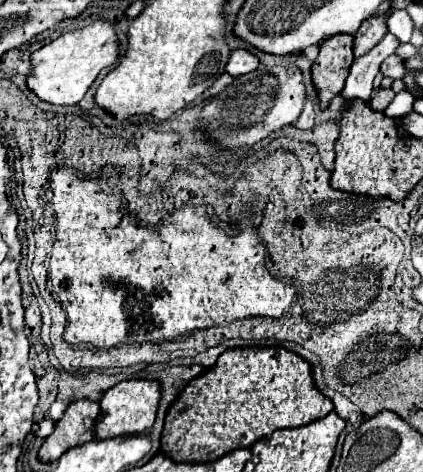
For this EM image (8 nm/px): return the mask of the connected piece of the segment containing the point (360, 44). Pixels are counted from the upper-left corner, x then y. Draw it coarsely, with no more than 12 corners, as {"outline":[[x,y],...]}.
{"outline":[[386,16],[364,20],[354,34],[354,58],[386,34]]}

